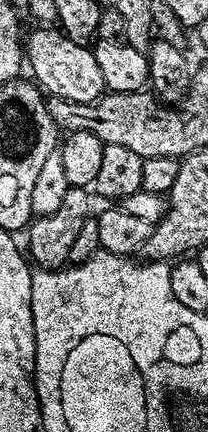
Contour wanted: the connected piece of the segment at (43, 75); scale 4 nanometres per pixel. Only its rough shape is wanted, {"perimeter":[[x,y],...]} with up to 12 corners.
{"perimeter":[[41,25],[23,43],[37,86],[96,103],[106,90],[92,50]]}

